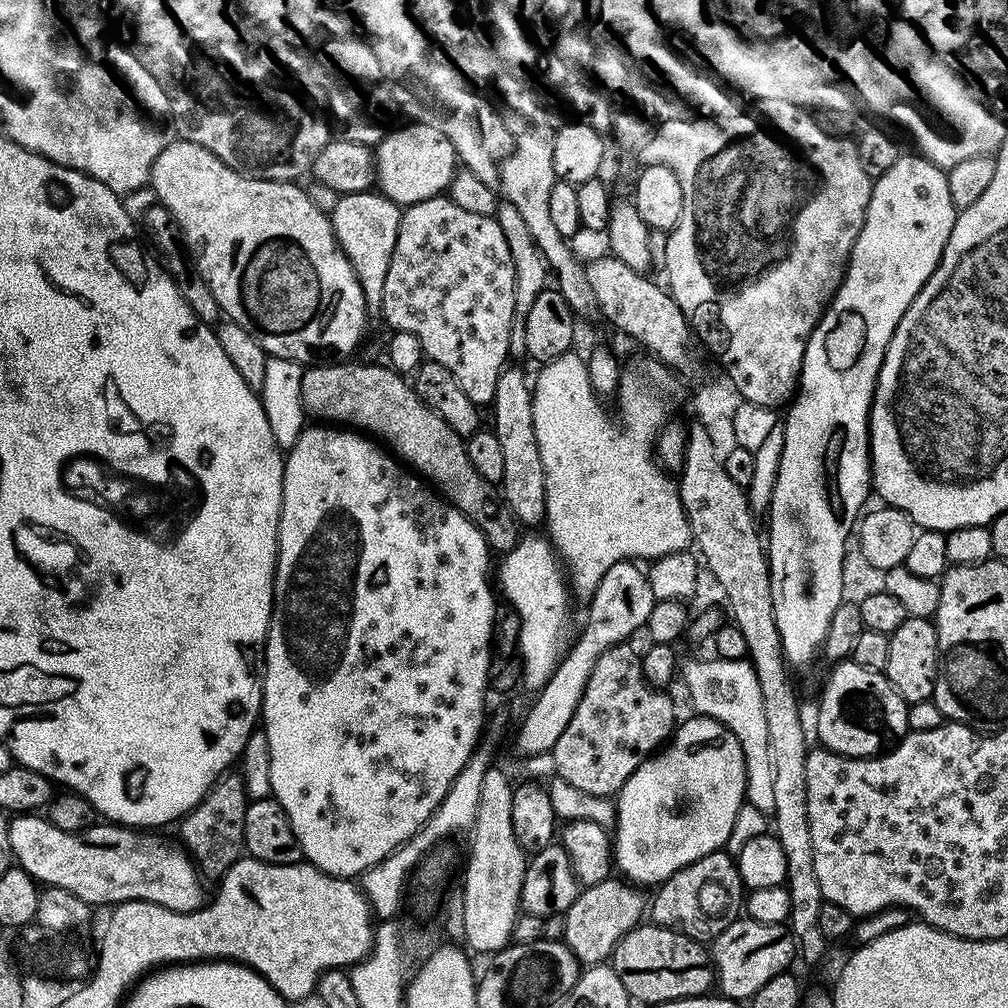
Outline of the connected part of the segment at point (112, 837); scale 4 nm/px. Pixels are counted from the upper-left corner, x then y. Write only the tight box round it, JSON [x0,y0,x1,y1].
[8,814,206,912]

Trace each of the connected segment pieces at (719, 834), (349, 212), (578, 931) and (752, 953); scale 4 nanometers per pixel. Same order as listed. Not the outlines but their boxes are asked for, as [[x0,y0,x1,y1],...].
[[614,714,746,886],[330,190,401,297],[564,878,646,966],[710,918,797,1002]]

